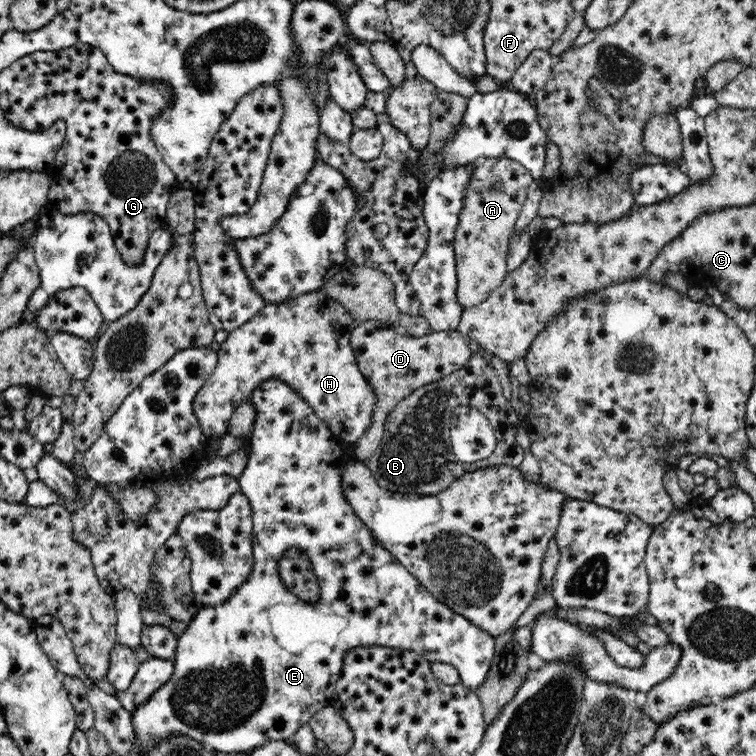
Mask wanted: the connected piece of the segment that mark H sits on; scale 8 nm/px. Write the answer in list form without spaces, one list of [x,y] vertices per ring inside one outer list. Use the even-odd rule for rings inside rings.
[[[322,288],[288,300],[267,303],[247,324],[229,333],[228,339],[217,352],[216,369],[206,385],[197,393],[194,411],[204,434],[210,438],[225,435],[234,410],[248,403],[262,382],[277,379],[298,392],[298,395],[314,408],[316,415],[330,425],[330,429],[341,442],[354,444],[360,440],[374,422],[378,396],[374,386],[360,371],[358,360],[351,348],[351,335],[358,324],[354,313],[350,313],[342,303],[327,296]]]

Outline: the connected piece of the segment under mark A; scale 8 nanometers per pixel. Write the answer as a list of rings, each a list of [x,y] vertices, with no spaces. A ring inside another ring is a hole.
[[[506,157],[483,159],[472,169],[469,181],[463,188],[464,196],[453,240],[458,283],[457,303],[463,311],[466,308],[474,308],[474,306],[486,302],[490,298],[490,294],[502,284],[508,275],[507,255],[509,243],[513,236],[514,223],[518,220],[518,214],[520,214],[524,204],[528,186],[532,184],[534,179],[530,171],[523,167],[519,161],[510,160]]]

